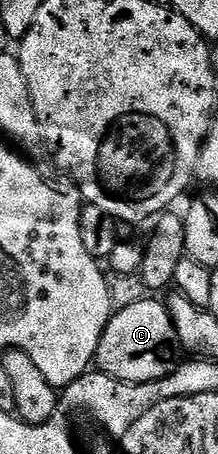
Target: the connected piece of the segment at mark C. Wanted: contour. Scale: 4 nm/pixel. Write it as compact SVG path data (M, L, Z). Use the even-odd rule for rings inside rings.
M145 298L113 311L94 361L95 367L122 384L152 384L173 376L182 363L182 349L167 303Z

